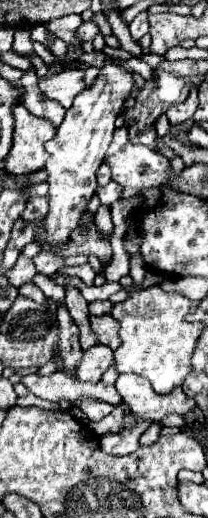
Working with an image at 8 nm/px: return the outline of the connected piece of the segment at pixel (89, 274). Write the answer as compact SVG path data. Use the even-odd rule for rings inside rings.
M88 263L80 266L68 266L68 267L64 266L60 268L57 273L61 275L63 274L66 275L66 270L68 270L69 276L77 276L86 285L88 286L93 285L96 273Z

